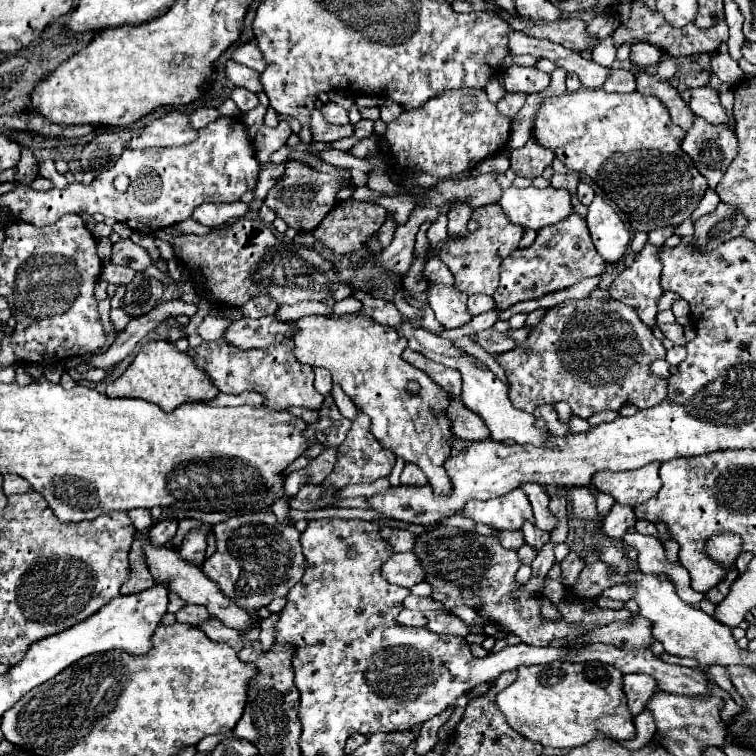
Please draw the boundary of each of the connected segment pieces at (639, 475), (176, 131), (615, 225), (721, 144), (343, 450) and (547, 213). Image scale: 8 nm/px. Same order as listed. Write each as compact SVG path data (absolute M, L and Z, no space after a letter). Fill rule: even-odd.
M650 462L638 470L626 470L626 472L602 470L594 474L592 484L598 490L614 496L616 502L634 508L636 504L642 504L654 498L654 494L658 494L662 486L658 468L660 468L660 462Z
M170 112L150 122L138 138L132 138L126 146L132 150L154 146L186 146L198 138L198 130L190 126L190 118L180 112Z
M598 196L588 206L588 210L590 212L586 220L598 254L604 258L604 262L616 264L626 254L630 242L628 228L624 226L620 216Z
M696 118L694 126L686 132L682 150L708 180L708 188L714 190L738 154L738 140L728 126L710 126L706 120Z
M358 412L358 416L352 422L352 430L346 434L344 444L338 450L338 460L336 466L332 470L332 474L324 480L324 486L336 486L336 488L344 488L348 484L360 484L360 482L374 482L382 476L388 476L394 468L396 456L390 454L388 450L382 450L382 446L378 444L378 440L370 434L370 418L362 412Z
M552 186L538 190L538 188L506 188L500 206L506 212L508 220L512 224L518 224L522 228L532 228L540 230L544 226L558 224L560 220L568 218L572 210L572 200L570 200L568 190L556 190Z

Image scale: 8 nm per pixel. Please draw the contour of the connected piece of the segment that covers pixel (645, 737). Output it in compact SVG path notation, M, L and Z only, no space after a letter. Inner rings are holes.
M642 710L634 718L634 724L636 724L636 730L638 730L636 738L634 740L628 740L628 742L620 742L626 750L640 750L642 746L646 746L652 740L652 736L656 732L656 722L654 722L650 710Z

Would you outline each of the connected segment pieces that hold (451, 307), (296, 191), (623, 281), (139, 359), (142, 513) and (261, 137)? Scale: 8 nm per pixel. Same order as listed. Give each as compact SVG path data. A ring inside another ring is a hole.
M428 286L428 304L444 328L460 328L472 320L472 314L466 308L466 300L468 296L458 292L454 286Z
M290 162L286 168L286 174L272 186L272 190L266 194L264 204L276 212L278 218L282 218L290 228L298 232L312 232L324 216L336 206L336 194L342 188L338 178L332 178L328 174L320 174L314 168L300 164L300 162Z
M646 244L634 264L626 268L626 272L622 272L610 286L612 298L632 306L648 328L656 324L658 300L664 294L660 286L660 268L658 248Z
M162 340L144 344L126 372L106 388L106 396L110 398L140 398L160 406L164 412L172 412L186 402L214 400L218 394L218 388L204 374L204 370L192 362L192 356L180 352L172 342Z
M130 510L128 512L132 524L136 526L138 532L142 530L148 530L152 526L152 516L150 516L150 510Z
M280 122L276 128L262 126L256 134L256 140L254 140L256 158L260 158L260 162L266 164L270 160L270 154L280 150L286 144L290 134L292 134L292 128L288 122Z

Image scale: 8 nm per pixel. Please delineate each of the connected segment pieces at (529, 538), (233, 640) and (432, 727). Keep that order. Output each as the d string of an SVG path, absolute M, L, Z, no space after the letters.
M526 522L526 526L522 526L522 532L524 532L524 542L528 546L532 546L536 552L540 552L540 548L550 540L550 534L544 532L544 530L538 530L534 524Z
M210 618L208 622L204 622L202 626L202 632L214 640L214 642L226 642L230 644L236 652L240 652L244 648L244 642L240 640L240 632L238 630L232 630L232 628L226 628L222 622L218 622L216 618Z
M452 708L444 710L438 716L434 716L430 722L422 724L422 730L420 730L420 736L418 736L416 748L414 748L416 754L426 754L426 752L430 752L436 746L436 742L438 742L438 728L448 722L450 714L452 714Z

